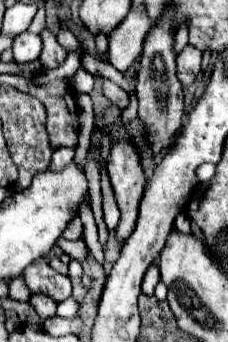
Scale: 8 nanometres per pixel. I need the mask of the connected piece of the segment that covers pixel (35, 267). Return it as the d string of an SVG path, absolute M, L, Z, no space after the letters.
M35 260L35 264L31 264L31 268L27 268L27 272L23 272L23 278L33 294L43 292L57 302L71 296L71 280L67 276L55 272L47 264L47 260Z

